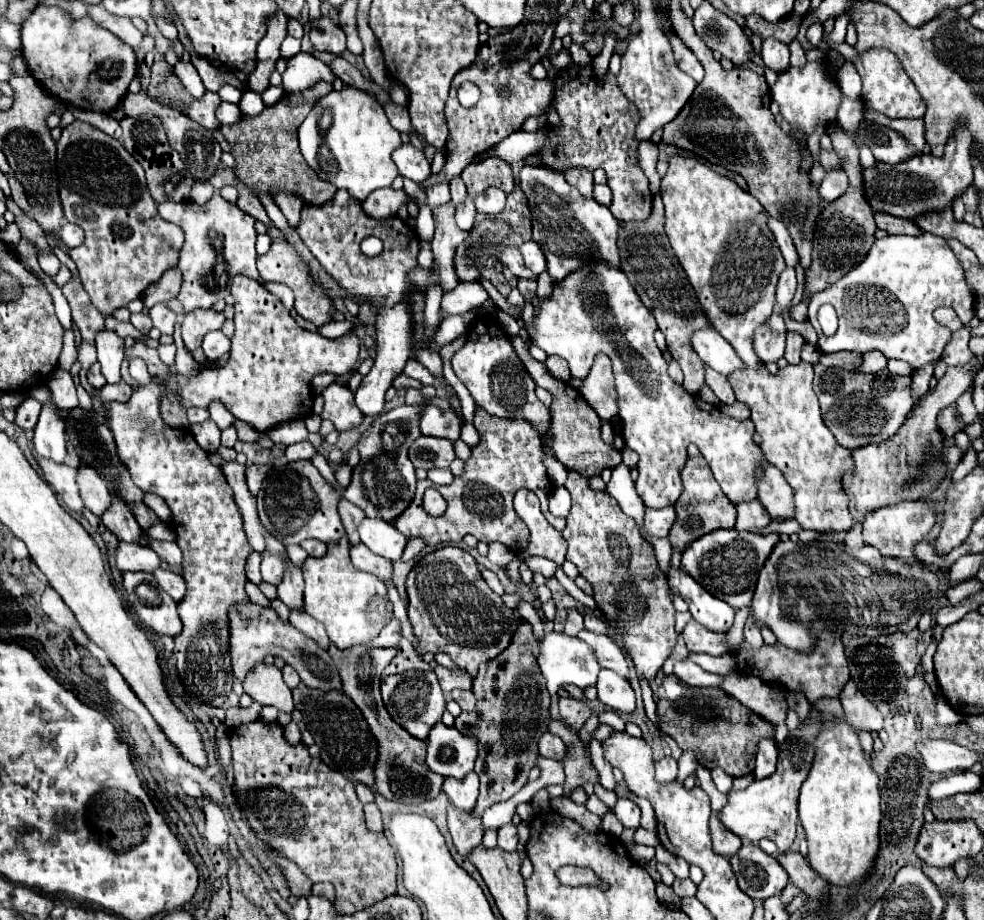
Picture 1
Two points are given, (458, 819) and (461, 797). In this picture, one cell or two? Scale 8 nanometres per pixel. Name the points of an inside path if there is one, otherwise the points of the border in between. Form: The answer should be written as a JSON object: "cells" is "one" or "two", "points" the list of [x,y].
{"cells":"two","points":[[448,801],[451,801],[459,810],[465,810],[465,812],[474,811]]}

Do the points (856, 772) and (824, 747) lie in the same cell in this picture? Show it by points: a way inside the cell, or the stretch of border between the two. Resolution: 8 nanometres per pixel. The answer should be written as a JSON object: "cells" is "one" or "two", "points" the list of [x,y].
{"cells":"one","points":[[842,760]]}

